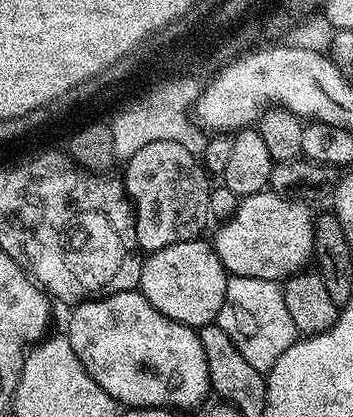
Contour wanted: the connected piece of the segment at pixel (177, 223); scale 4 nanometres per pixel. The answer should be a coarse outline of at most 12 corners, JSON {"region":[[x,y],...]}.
{"region":[[173,138],[124,163],[137,244],[202,237],[211,178]]}

